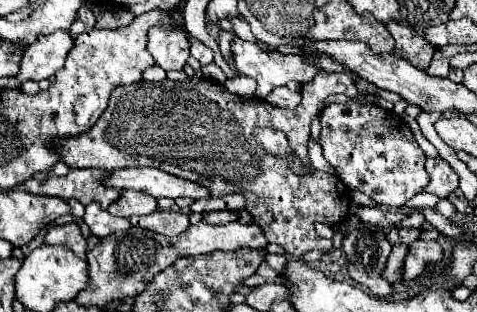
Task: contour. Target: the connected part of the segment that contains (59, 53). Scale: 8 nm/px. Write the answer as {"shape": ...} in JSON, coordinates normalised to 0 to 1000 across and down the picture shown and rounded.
{"shape":[[[119,96],[115,109],[103,109],[99,122],[82,122],[82,135],[69,135],[48,167],[36,250],[44,263],[52,256],[82,263],[103,250],[124,218],[132,218],[132,199],[149,147],[153,147],[153,128],[136,96]]]}

